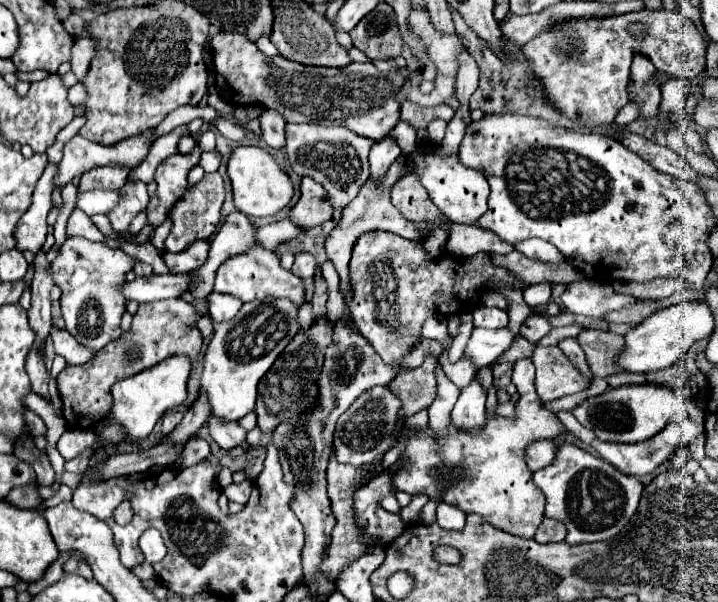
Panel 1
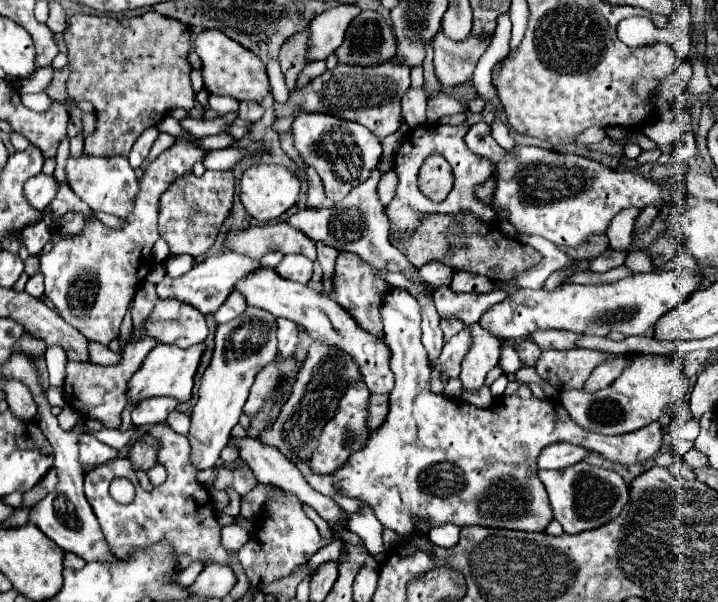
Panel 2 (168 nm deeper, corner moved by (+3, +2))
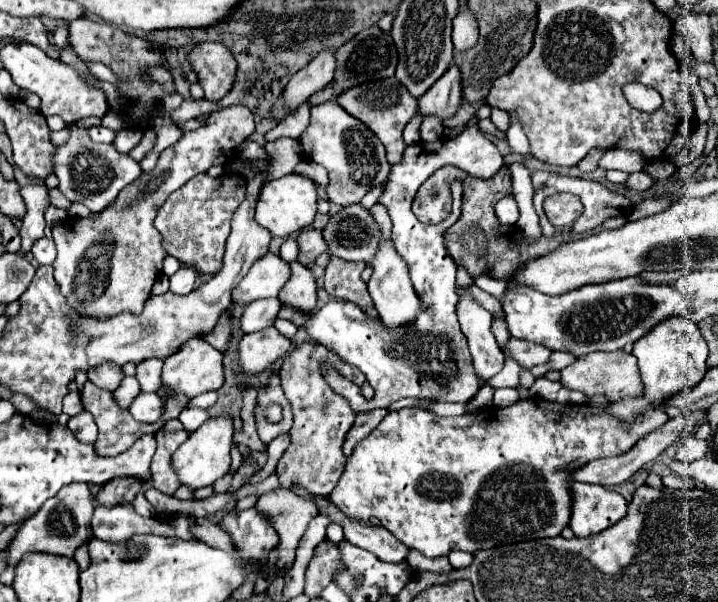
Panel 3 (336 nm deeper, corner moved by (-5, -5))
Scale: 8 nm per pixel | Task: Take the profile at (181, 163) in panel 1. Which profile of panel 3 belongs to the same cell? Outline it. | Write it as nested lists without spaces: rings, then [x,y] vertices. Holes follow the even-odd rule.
[[[231,105],[209,115],[207,125],[197,131],[187,131],[175,145],[167,147],[155,169],[135,179],[113,207],[97,213],[93,219],[67,217],[63,225],[53,227],[53,241],[57,259],[53,261],[55,281],[79,315],[91,319],[109,319],[123,311],[139,315],[151,295],[151,287],[161,275],[163,257],[167,251],[161,247],[161,233],[153,221],[159,207],[169,193],[185,185],[191,177],[205,173],[211,165],[223,165],[237,155],[237,145],[255,131],[255,119],[249,107]]]

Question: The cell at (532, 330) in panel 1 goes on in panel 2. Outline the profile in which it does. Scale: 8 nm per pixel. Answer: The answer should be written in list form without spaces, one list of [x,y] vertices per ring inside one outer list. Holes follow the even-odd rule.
[[[529,340],[519,342],[519,344],[515,346],[515,350],[517,350],[517,354],[521,356],[521,360],[523,360],[525,364],[529,364],[529,366],[535,366],[535,362],[537,362],[539,356],[541,356],[541,348],[537,348],[537,344],[533,344],[533,342],[529,342]]]

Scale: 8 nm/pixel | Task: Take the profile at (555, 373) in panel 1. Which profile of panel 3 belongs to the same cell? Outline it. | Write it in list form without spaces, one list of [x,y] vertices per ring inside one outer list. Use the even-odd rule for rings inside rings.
[[[611,351],[611,353],[587,353],[579,357],[573,365],[565,367],[561,371],[561,385],[573,391],[581,391],[585,395],[595,395],[595,393],[605,393],[609,395],[609,401],[615,401],[619,397],[629,397],[629,395],[639,395],[641,393],[641,377],[637,371],[637,359],[633,355],[627,355],[625,351]]]

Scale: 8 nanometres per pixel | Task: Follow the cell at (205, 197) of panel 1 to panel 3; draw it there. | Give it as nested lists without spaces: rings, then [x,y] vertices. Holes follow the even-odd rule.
[[[201,173],[173,191],[155,217],[155,227],[163,235],[163,247],[181,263],[193,265],[199,273],[215,275],[223,263],[225,241],[231,231],[231,217],[245,199],[247,181],[227,173],[217,179]]]

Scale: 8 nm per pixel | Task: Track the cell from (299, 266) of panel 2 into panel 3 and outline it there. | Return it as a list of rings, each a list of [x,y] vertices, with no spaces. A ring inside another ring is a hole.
[[[299,261],[291,263],[291,277],[279,291],[279,299],[289,303],[289,307],[301,307],[301,311],[311,311],[317,301],[315,293],[315,275],[307,265]]]

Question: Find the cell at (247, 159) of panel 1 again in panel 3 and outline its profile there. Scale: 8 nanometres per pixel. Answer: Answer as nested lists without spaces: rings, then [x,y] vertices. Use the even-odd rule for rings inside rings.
[[[291,173],[281,179],[273,179],[273,181],[263,183],[261,195],[257,199],[255,221],[261,227],[269,229],[271,235],[285,237],[285,235],[291,235],[299,229],[305,229],[311,225],[315,215],[317,215],[317,191],[315,191],[315,183],[311,179],[297,175],[297,173]]]

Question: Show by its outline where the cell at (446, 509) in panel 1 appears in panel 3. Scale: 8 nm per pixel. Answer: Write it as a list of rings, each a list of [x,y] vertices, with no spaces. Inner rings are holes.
[[[451,551],[451,553],[447,555],[447,559],[449,559],[449,563],[451,563],[455,569],[459,569],[459,567],[469,565],[469,563],[473,561],[473,555],[467,553],[467,551]]]

